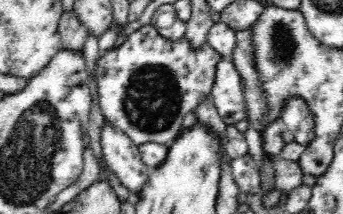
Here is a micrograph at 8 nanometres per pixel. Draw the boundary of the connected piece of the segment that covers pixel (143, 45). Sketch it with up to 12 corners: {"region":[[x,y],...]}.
{"region":[[150,23],[96,64],[104,121],[170,145],[221,55]]}

